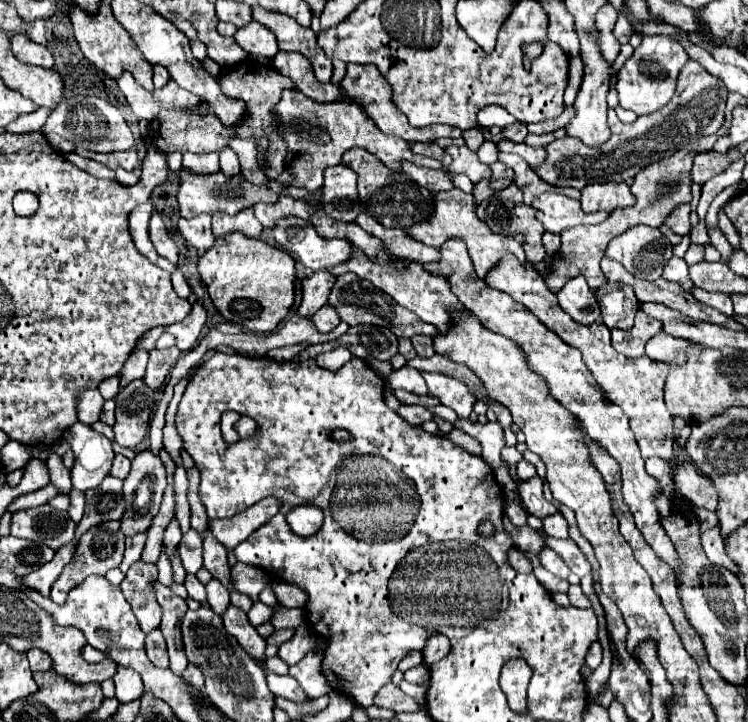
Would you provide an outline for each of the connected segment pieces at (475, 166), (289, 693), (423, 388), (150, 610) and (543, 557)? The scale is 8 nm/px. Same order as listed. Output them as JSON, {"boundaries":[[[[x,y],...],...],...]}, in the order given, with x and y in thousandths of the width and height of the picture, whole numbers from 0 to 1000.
{"boundaries":[[[[614,202],[603,211],[606,224],[600,227],[600,238],[606,241],[622,241],[627,249],[635,255],[640,249],[654,249],[656,247],[656,233],[646,224],[640,224],[638,213],[630,211],[624,202]]],[[[357,931],[357,945],[360,945],[360,953],[368,964],[378,964],[392,972],[410,972],[413,970],[410,964],[405,964],[405,956],[400,953],[400,947],[389,936],[373,936],[368,931]]],[[[539,507],[539,510],[528,512],[528,515],[517,524],[517,532],[520,532],[523,537],[547,540],[547,543],[552,543],[552,546],[557,546],[557,548],[571,546],[571,532],[568,532],[563,515],[555,512],[555,510],[549,510],[549,507]]],[[[186,776],[172,787],[162,806],[167,831],[175,837],[175,845],[194,878],[213,870],[215,861],[215,842],[207,828],[205,803],[210,803],[210,784]]],[[[729,759],[729,762],[721,767],[721,776],[723,776],[723,781],[726,781],[734,792],[739,792],[742,798],[747,798],[747,801],[758,801],[758,798],[761,798],[758,781],[755,781],[753,773],[750,773],[745,765],[739,765],[737,759]]]]}

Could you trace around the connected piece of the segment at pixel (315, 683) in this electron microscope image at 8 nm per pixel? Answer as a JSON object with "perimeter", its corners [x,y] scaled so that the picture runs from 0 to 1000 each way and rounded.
{"perimeter":[[[416,900],[397,920],[389,922],[389,936],[402,947],[402,953],[413,967],[426,967],[443,958],[437,939],[429,934],[429,911],[432,903]]]}

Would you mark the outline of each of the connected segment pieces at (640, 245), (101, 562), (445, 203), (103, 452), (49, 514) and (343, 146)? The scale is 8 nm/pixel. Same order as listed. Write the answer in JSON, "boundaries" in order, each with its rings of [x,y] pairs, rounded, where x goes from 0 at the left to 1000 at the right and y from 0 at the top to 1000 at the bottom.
{"boundaries":[[[[849,313],[817,332],[809,355],[830,363],[841,380],[873,391],[884,382],[900,352],[897,335],[881,321],[881,316]]],[[[143,723],[143,726],[132,726],[122,734],[116,734],[108,748],[106,748],[106,759],[100,762],[98,776],[84,787],[84,795],[76,801],[76,806],[68,814],[68,831],[74,834],[84,834],[90,828],[90,820],[100,812],[106,812],[116,798],[122,795],[135,795],[140,798],[143,789],[156,787],[164,776],[164,762],[167,762],[167,742],[159,734],[159,723]]],[[[614,260],[611,263],[600,263],[600,266],[587,266],[582,269],[582,296],[574,307],[563,307],[563,310],[552,310],[547,319],[544,319],[552,330],[563,332],[566,338],[571,341],[579,341],[579,343],[590,343],[600,330],[611,330],[611,332],[619,332],[624,338],[624,346],[627,346],[627,355],[632,360],[632,368],[635,368],[635,377],[640,385],[648,385],[654,380],[654,374],[675,355],[675,352],[683,352],[683,343],[680,343],[680,335],[675,327],[670,324],[662,324],[656,321],[656,316],[643,307],[635,296],[635,277],[632,277],[632,269],[622,269],[616,266]]],[[[108,584],[90,596],[90,612],[100,626],[100,645],[95,651],[98,676],[114,681],[130,676],[148,651],[151,618],[138,601],[130,601],[122,590]]],[[[66,698],[17,709],[15,717],[15,742],[33,745],[41,751],[63,753],[66,759],[79,762],[84,753],[98,748],[100,723],[90,709],[74,706]]],[[[381,125],[368,152],[373,155],[373,177],[378,177],[378,191],[384,197],[381,224],[384,233],[394,241],[392,255],[400,260],[413,260],[413,266],[429,263],[432,235],[456,227],[456,216],[469,205],[488,205],[525,238],[536,235],[536,224],[547,222],[549,216],[547,199],[541,194],[507,183],[501,169],[475,141],[421,141],[405,133],[405,127]]]]}

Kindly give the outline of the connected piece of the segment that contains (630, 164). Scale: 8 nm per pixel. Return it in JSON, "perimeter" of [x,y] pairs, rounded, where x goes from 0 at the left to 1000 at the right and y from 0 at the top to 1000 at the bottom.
{"perimeter":[[[921,83],[908,102],[902,133],[897,136],[892,150],[873,155],[868,161],[857,161],[846,172],[833,172],[825,163],[822,152],[814,150],[814,175],[817,175],[820,188],[817,188],[814,199],[806,199],[809,219],[806,219],[803,208],[795,208],[795,205],[785,208],[785,202],[777,194],[769,194],[769,191],[742,194],[742,197],[737,197],[737,202],[731,202],[734,216],[726,224],[726,227],[731,227],[729,230],[731,235],[726,235],[726,241],[731,241],[731,247],[729,244],[721,244],[721,247],[734,255],[742,255],[742,258],[766,258],[774,263],[782,255],[817,252],[817,249],[836,252],[844,258],[849,241],[857,238],[862,230],[897,216],[902,208],[929,197],[937,188],[956,186],[969,169],[972,130],[975,127],[969,122],[969,116],[959,105],[948,102],[934,86]]]}

